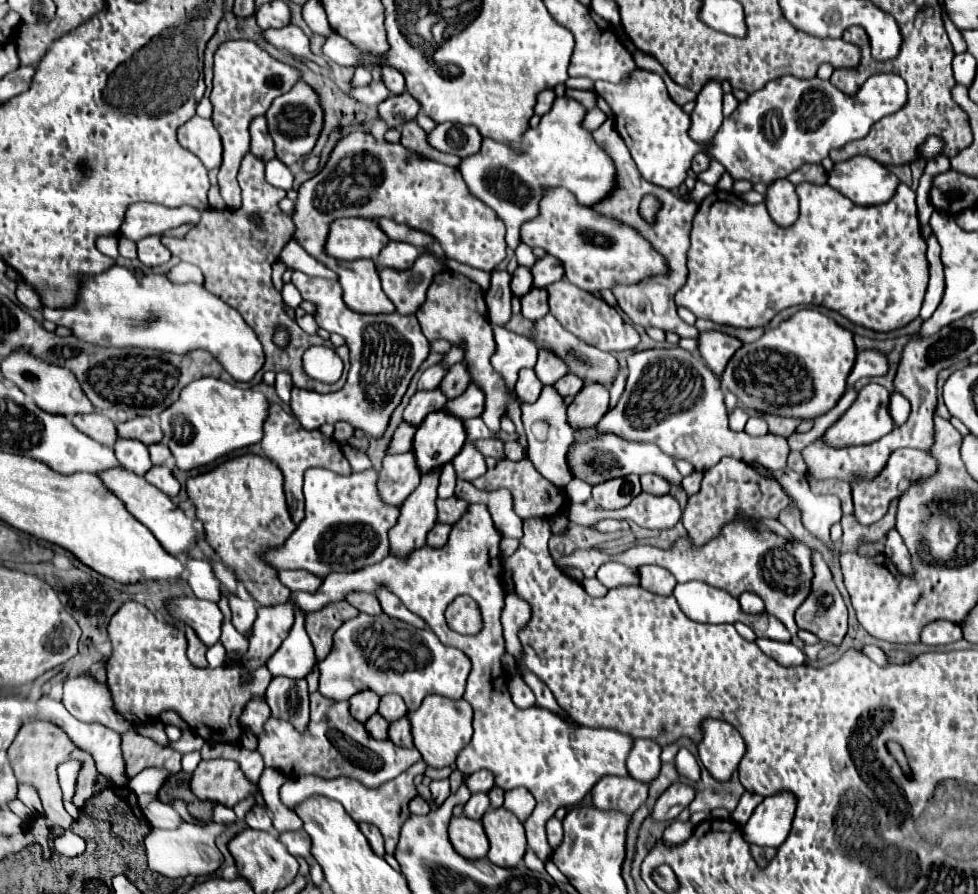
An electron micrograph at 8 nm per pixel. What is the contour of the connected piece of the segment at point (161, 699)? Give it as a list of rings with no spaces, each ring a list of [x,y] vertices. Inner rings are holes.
[[[128,601],[122,605],[120,611],[114,613],[112,621],[108,623],[108,635],[112,641],[112,657],[104,663],[106,667],[106,685],[110,689],[110,697],[114,701],[114,709],[130,723],[140,725],[146,719],[158,717],[162,711],[172,709],[182,715],[182,719],[208,743],[236,743],[240,739],[242,727],[238,727],[240,713],[246,705],[246,701],[254,695],[264,695],[272,675],[266,667],[258,669],[252,675],[252,681],[248,685],[240,685],[242,667],[240,665],[226,665],[216,669],[198,669],[194,667],[186,657],[186,637],[184,631],[158,621],[142,603]]]

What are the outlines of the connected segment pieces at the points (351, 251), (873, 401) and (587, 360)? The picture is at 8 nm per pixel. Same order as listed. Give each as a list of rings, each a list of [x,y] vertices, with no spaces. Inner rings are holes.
[[[336,219],[324,245],[324,253],[338,261],[374,259],[388,243],[388,237],[370,219]]]
[[[868,383],[864,385],[860,391],[858,391],[858,399],[852,403],[852,407],[842,415],[844,419],[844,425],[830,425],[824,435],[822,435],[822,441],[828,445],[828,447],[850,447],[850,445],[864,445],[864,443],[872,443],[872,441],[878,441],[880,437],[884,437],[886,433],[892,431],[894,423],[892,419],[888,417],[888,397],[890,397],[890,391],[886,387],[880,387],[876,383]]]
[[[552,315],[542,317],[540,321],[534,323],[536,329],[532,329],[530,339],[536,341],[538,349],[552,349],[552,353],[556,353],[556,357],[560,357],[566,365],[568,365],[568,373],[576,373],[576,377],[584,377],[584,383],[602,383],[602,385],[612,385],[612,381],[618,375],[618,361],[612,353],[600,351],[594,345],[588,345],[586,341],[580,341],[576,335],[568,333]]]

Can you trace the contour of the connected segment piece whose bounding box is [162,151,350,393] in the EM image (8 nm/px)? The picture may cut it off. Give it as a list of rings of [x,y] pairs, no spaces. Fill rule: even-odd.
[[[250,151],[244,155],[242,163],[240,163],[240,171],[238,171],[238,183],[242,189],[242,207],[240,209],[210,209],[202,215],[202,219],[190,229],[190,233],[184,239],[174,239],[174,237],[162,237],[162,243],[166,247],[172,249],[174,255],[178,255],[182,261],[198,265],[200,271],[206,277],[204,287],[214,293],[216,297],[220,297],[224,303],[228,303],[230,307],[234,307],[244,321],[256,331],[264,353],[266,353],[266,363],[264,367],[256,373],[256,377],[248,383],[240,383],[242,389],[254,387],[258,383],[262,383],[262,375],[266,371],[290,371],[294,385],[302,387],[302,389],[314,389],[318,393],[332,393],[338,391],[344,381],[346,381],[346,373],[350,369],[349,349],[346,345],[336,349],[336,353],[340,355],[340,359],[344,361],[344,373],[342,377],[332,383],[320,383],[312,377],[308,377],[302,369],[302,353],[311,345],[332,346],[329,340],[322,337],[310,337],[306,335],[298,323],[294,319],[290,319],[284,313],[284,301],[282,295],[274,289],[272,279],[270,279],[270,267],[274,261],[278,261],[278,255],[282,251],[282,247],[288,243],[288,239],[294,233],[294,223],[288,215],[282,215],[278,201],[286,197],[286,191],[272,187],[270,183],[266,183],[264,179],[264,161],[256,159]],[[250,213],[258,213],[262,219],[262,227],[256,227],[248,221]],[[276,329],[286,329],[288,333],[288,345],[286,347],[278,347],[272,339]]]

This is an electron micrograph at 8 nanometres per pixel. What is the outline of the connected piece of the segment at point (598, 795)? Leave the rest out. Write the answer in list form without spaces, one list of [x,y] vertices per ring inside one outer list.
[[[606,775],[592,789],[592,803],[598,809],[618,809],[624,813],[634,813],[648,797],[648,783],[636,781],[632,777]]]

